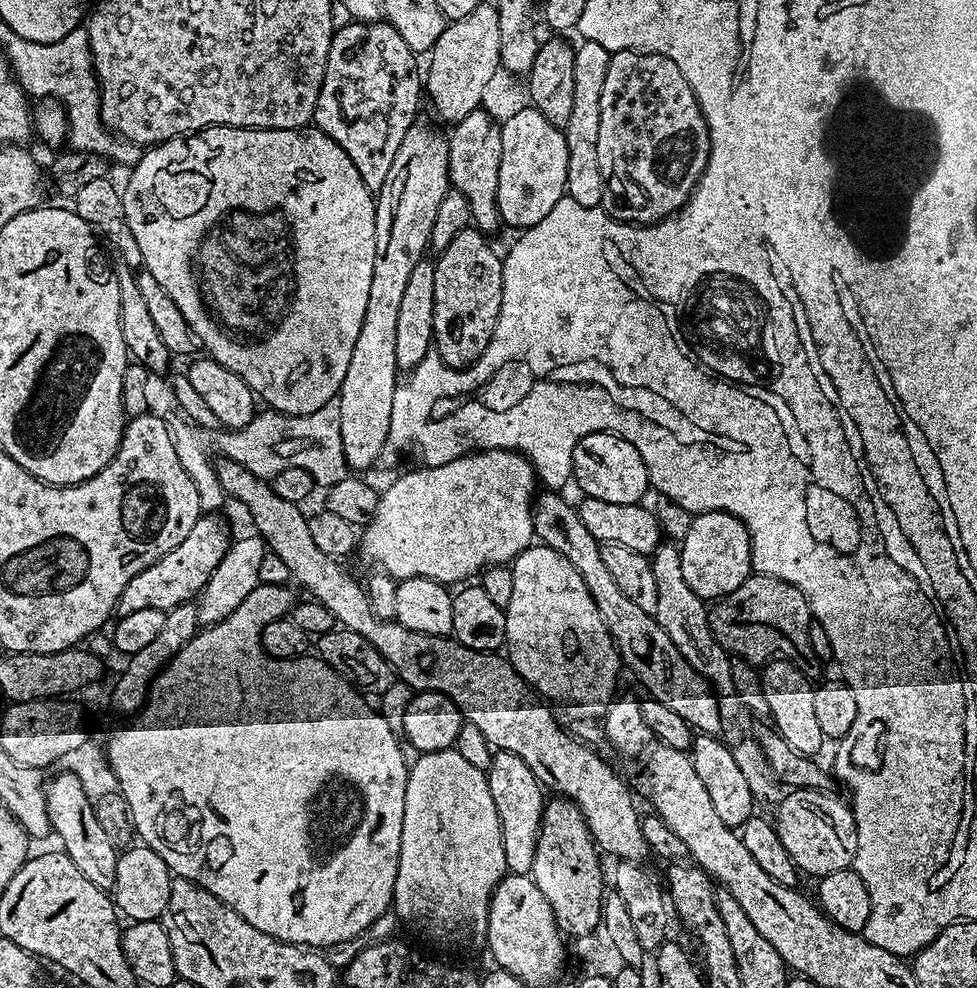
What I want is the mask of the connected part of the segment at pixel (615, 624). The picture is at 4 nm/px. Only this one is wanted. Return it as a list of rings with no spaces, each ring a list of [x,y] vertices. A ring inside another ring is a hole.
[[[548,490],[543,494],[537,495],[534,500],[532,526],[535,535],[538,537],[539,543],[544,544],[547,548],[558,550],[558,554],[562,554],[562,558],[566,558],[570,562],[570,566],[574,566],[574,570],[578,570],[578,574],[582,574],[582,582],[586,582],[586,590],[590,590],[590,594],[606,622],[608,633],[612,635],[612,641],[616,644],[616,650],[620,653],[621,661],[627,667],[628,664],[632,667],[633,674],[644,683],[644,688],[648,691],[645,693],[651,699],[670,706],[670,710],[674,710],[674,714],[682,714],[682,718],[686,718],[688,725],[697,733],[719,733],[722,709],[720,701],[714,695],[708,681],[689,666],[686,658],[682,658],[678,646],[674,646],[674,642],[670,642],[670,634],[666,634],[666,630],[662,630],[662,626],[657,622],[655,615],[642,610],[638,606],[634,606],[634,602],[630,602],[630,598],[626,598],[626,594],[622,594],[622,590],[618,590],[618,582],[614,582],[614,577],[610,575],[610,570],[606,570],[606,566],[602,563],[601,543],[598,540],[590,539],[586,526],[582,526],[582,518],[579,511],[573,505],[571,508],[560,497],[563,495],[557,494],[555,491]]]

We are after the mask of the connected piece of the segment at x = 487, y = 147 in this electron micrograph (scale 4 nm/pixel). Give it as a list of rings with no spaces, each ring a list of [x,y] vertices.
[[[485,110],[466,114],[466,118],[455,121],[453,132],[448,136],[448,178],[451,187],[470,202],[472,224],[485,234],[492,234],[502,228],[498,210],[498,166],[502,162],[502,134],[500,124]]]

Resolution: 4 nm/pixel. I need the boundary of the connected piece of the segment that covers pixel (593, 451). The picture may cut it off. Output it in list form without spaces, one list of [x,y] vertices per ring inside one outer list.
[[[591,432],[577,442],[572,451],[574,484],[590,498],[602,498],[602,502],[638,504],[650,492],[648,467],[642,462],[642,454],[626,438],[612,432]]]

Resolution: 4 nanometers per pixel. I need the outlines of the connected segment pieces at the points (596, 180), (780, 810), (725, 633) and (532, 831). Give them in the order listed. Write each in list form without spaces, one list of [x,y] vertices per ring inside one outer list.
[[[581,39],[579,43],[575,45],[576,53],[574,54],[574,107],[570,113],[570,122],[566,122],[566,126],[562,129],[568,151],[566,194],[574,198],[578,206],[599,208],[604,202],[604,179],[602,166],[598,166],[598,126],[602,123],[602,86],[606,82],[606,70],[610,70],[612,53],[606,50],[606,46],[598,46],[598,42]]]
[[[793,788],[781,795],[774,815],[778,838],[786,846],[786,854],[796,863],[801,873],[809,872],[813,878],[834,874],[834,870],[852,868],[858,850],[856,816],[828,790],[818,788]]]
[[[763,574],[749,576],[738,590],[715,601],[708,613],[714,638],[733,657],[757,666],[773,658],[783,658],[809,678],[816,678],[822,668],[810,644],[808,630],[813,623],[812,611],[802,590]]]
[[[497,751],[495,755],[492,765],[487,765],[486,775],[490,798],[494,798],[494,810],[498,810],[502,850],[506,850],[506,866],[511,875],[526,876],[534,867],[534,854],[538,851],[538,834],[541,832],[546,792],[534,770],[530,770],[530,766],[526,766],[518,754]]]

